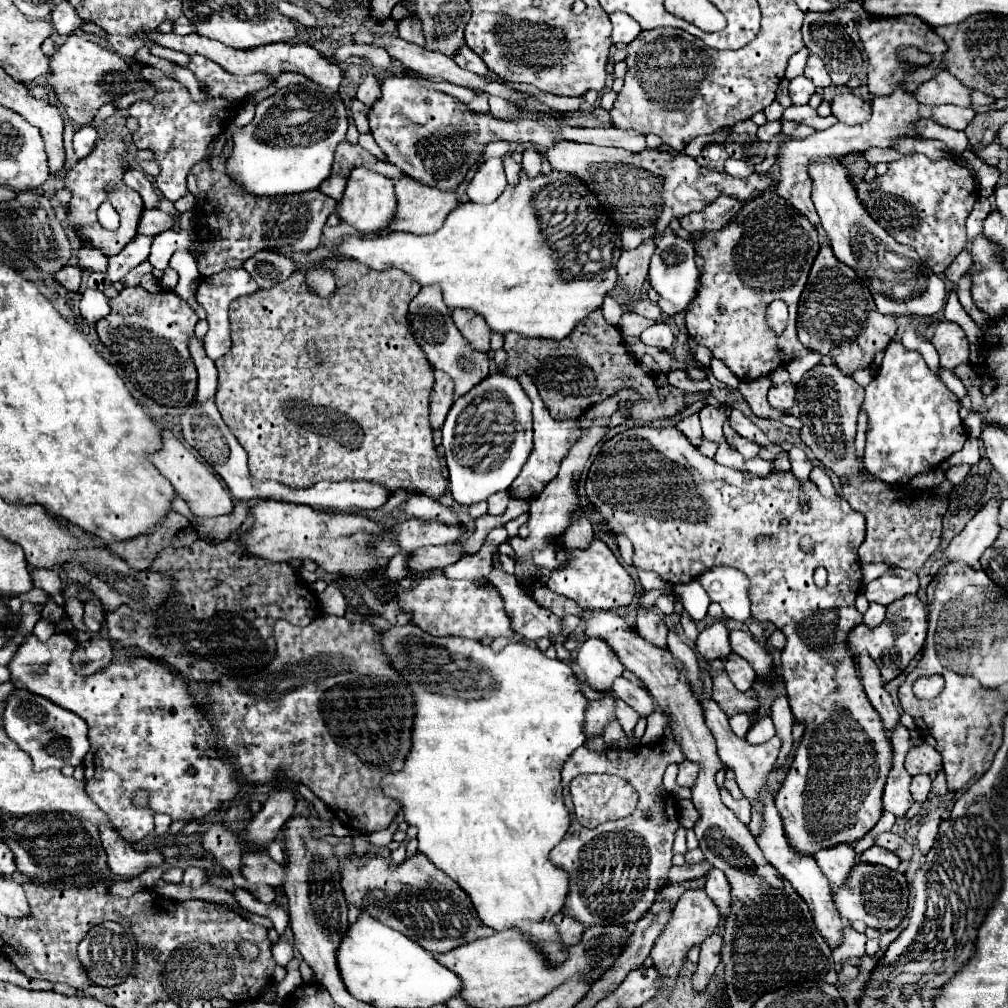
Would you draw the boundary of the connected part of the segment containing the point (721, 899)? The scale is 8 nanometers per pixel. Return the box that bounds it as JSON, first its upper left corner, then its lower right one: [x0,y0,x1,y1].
[704,868,730,918]

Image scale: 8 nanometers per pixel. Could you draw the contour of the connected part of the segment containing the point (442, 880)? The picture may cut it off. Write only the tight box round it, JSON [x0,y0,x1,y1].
[340,852,494,954]

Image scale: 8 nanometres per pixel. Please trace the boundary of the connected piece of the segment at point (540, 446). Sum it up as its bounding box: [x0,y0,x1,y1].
[510,374,582,500]

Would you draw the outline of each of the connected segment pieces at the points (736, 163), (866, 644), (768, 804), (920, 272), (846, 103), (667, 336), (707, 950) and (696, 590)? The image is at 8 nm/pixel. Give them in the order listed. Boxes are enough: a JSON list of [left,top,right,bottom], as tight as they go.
[[724,158,754,178],[848,594,928,682],[756,784,844,946],[812,162,944,316],[830,94,870,126],[640,322,674,350],[692,932,722,990],[674,580,710,622]]

